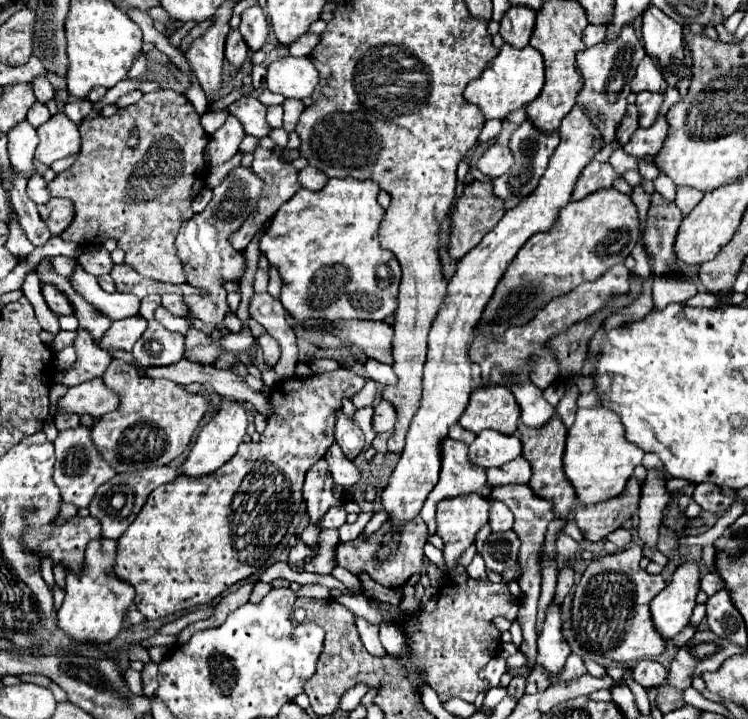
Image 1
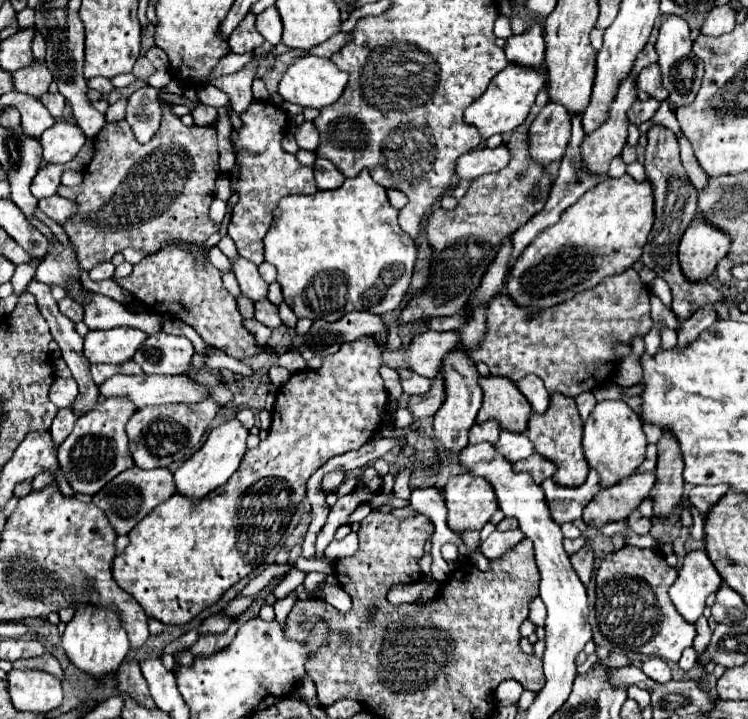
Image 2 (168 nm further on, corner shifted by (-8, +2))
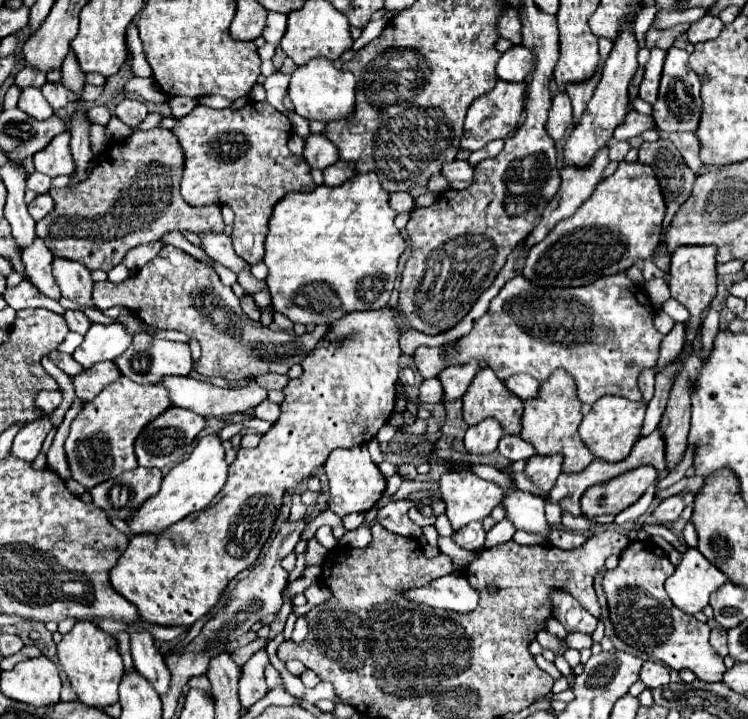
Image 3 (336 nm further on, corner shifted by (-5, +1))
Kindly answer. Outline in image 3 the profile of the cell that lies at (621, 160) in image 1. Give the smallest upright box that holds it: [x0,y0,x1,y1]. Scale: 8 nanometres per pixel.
[613,111,655,141]

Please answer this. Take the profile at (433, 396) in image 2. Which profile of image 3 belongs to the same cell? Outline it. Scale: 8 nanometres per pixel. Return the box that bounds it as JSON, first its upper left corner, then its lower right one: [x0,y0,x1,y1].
[439,361,479,403]

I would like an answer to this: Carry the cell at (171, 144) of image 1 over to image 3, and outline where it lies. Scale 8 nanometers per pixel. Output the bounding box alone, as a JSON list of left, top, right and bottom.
[37,129,225,271]

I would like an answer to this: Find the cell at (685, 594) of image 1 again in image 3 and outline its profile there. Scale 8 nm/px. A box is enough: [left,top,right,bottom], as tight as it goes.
[665,547,727,615]

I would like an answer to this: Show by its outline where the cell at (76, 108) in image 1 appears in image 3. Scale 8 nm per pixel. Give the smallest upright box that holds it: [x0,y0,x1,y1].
[89,105,111,125]

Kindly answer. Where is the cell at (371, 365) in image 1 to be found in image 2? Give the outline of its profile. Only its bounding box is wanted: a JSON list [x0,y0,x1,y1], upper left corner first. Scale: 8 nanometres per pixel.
[398,370,432,396]

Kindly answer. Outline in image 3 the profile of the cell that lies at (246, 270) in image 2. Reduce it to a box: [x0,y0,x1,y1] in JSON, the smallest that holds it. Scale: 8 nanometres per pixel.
[199,233,249,273]

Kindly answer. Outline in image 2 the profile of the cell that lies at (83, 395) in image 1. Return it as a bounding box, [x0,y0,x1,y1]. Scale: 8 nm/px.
[98,374,234,408]

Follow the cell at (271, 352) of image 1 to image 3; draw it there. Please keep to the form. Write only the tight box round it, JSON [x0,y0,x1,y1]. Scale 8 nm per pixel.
[237,269,267,295]

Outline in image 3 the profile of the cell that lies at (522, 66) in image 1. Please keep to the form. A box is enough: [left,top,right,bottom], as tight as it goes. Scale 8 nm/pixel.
[461,79,527,151]

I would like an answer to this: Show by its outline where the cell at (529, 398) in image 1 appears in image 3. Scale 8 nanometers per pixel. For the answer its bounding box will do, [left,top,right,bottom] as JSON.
[505,375,541,401]

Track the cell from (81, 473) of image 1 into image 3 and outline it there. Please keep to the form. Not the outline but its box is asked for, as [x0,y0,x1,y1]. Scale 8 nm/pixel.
[65,377,171,489]

